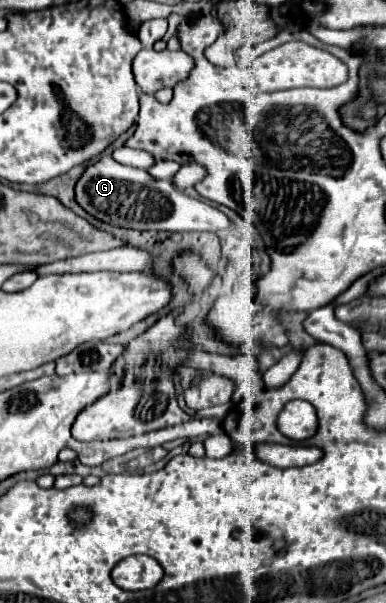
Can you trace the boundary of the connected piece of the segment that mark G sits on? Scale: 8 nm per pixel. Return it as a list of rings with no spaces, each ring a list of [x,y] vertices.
[[[104,156],[86,168],[86,172],[76,184],[76,200],[88,214],[122,228],[168,232],[218,232],[230,226],[226,214],[198,198],[188,196],[186,192],[176,190],[172,180],[156,180],[146,170],[118,164],[112,156]]]

